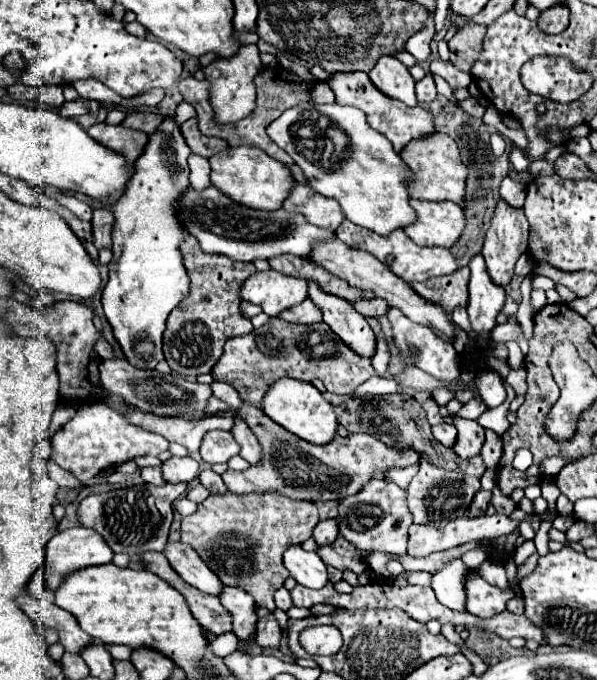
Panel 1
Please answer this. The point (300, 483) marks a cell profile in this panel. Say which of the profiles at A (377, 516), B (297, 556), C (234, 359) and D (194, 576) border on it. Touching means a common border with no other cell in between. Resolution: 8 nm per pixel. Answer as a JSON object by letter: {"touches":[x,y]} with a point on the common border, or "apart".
{"A":{"touches":[361,487]},"B":"apart","C":{"touches":[252,403]},"D":"apart"}

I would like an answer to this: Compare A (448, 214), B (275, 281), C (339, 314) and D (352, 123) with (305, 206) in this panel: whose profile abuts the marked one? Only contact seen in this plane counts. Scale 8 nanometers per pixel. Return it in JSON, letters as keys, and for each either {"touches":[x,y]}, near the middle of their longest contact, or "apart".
{"A":"apart","B":"apart","C":"apart","D":{"touches":[330,198]}}

